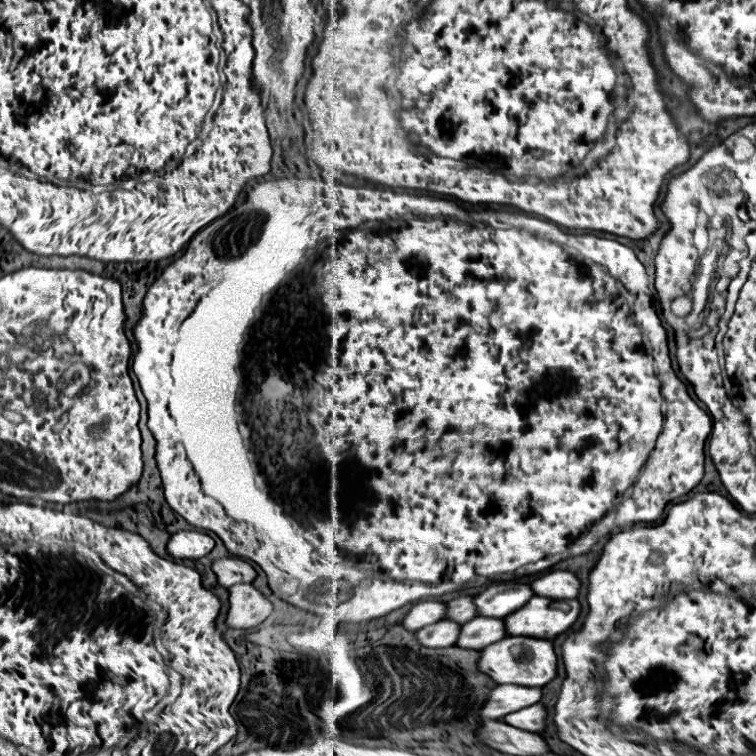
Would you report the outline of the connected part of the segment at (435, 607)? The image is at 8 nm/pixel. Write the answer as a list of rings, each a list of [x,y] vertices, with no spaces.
[[[420,601],[406,615],[404,627],[410,631],[418,631],[426,625],[432,625],[432,623],[446,619],[444,613],[446,613],[446,603],[442,603],[442,601]]]

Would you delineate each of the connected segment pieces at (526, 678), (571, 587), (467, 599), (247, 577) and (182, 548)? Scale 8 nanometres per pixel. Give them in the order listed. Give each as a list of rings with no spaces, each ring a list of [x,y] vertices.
[[[504,637],[504,641],[496,641],[482,651],[480,671],[490,675],[496,683],[514,683],[526,687],[544,687],[556,677],[558,659],[554,655],[554,643],[548,639],[536,637]]]
[[[554,569],[532,581],[532,591],[550,599],[574,599],[580,593],[580,579],[572,571]]]
[[[460,595],[448,601],[448,619],[454,619],[456,623],[464,625],[474,617],[478,617],[478,613],[476,613],[476,603],[472,595]]]
[[[224,557],[224,559],[216,559],[212,563],[212,571],[218,577],[218,583],[222,587],[232,587],[236,583],[252,583],[256,579],[256,571],[254,567],[238,557]]]
[[[178,531],[168,541],[168,551],[174,559],[200,559],[208,555],[214,541],[204,531]]]

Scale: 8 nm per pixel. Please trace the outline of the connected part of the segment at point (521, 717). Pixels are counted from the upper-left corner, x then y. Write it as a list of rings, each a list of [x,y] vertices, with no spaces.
[[[534,703],[530,707],[524,707],[520,711],[514,711],[514,713],[506,715],[502,719],[512,727],[542,733],[544,727],[546,727],[546,707],[542,703]]]

